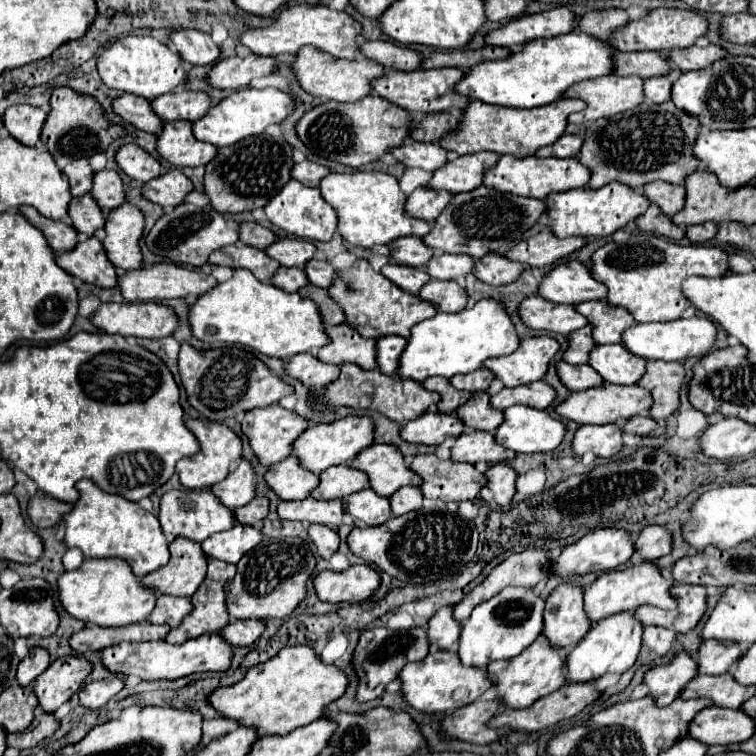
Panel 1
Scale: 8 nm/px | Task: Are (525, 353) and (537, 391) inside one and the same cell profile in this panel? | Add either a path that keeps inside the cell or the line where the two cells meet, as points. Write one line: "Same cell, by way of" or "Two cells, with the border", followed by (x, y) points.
Two cells, with the border (505, 387), (515, 388), (520, 387), (521, 385), (531, 384), (533, 383), (533, 381), (543, 380)

